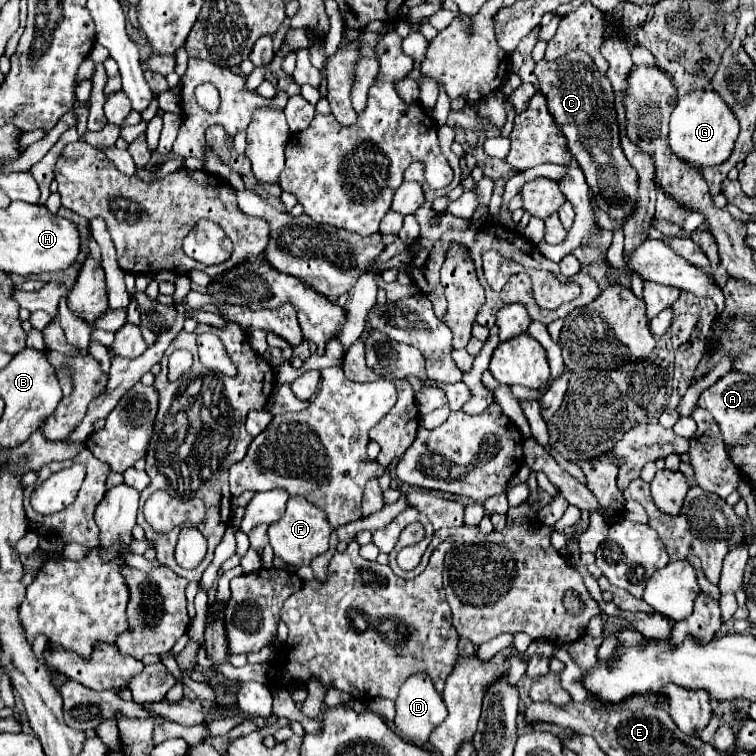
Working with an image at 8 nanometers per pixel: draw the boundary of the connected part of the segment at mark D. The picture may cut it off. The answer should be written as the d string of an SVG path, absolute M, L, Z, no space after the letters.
M413 674L395 700L395 726L413 744L425 744L429 734L447 716L443 698L427 674Z

